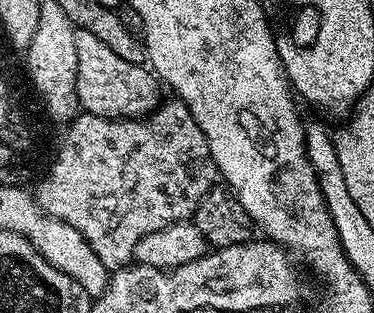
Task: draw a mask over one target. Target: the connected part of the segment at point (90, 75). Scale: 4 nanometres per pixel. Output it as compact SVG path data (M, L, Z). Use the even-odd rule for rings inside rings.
M76 31L75 37L77 38L77 98L83 112L94 116L104 116L107 120L129 120L150 116L159 107L161 81L150 67L125 62L125 58L113 54L113 50L109 50L109 46L105 46L105 42L99 41L94 34Z

